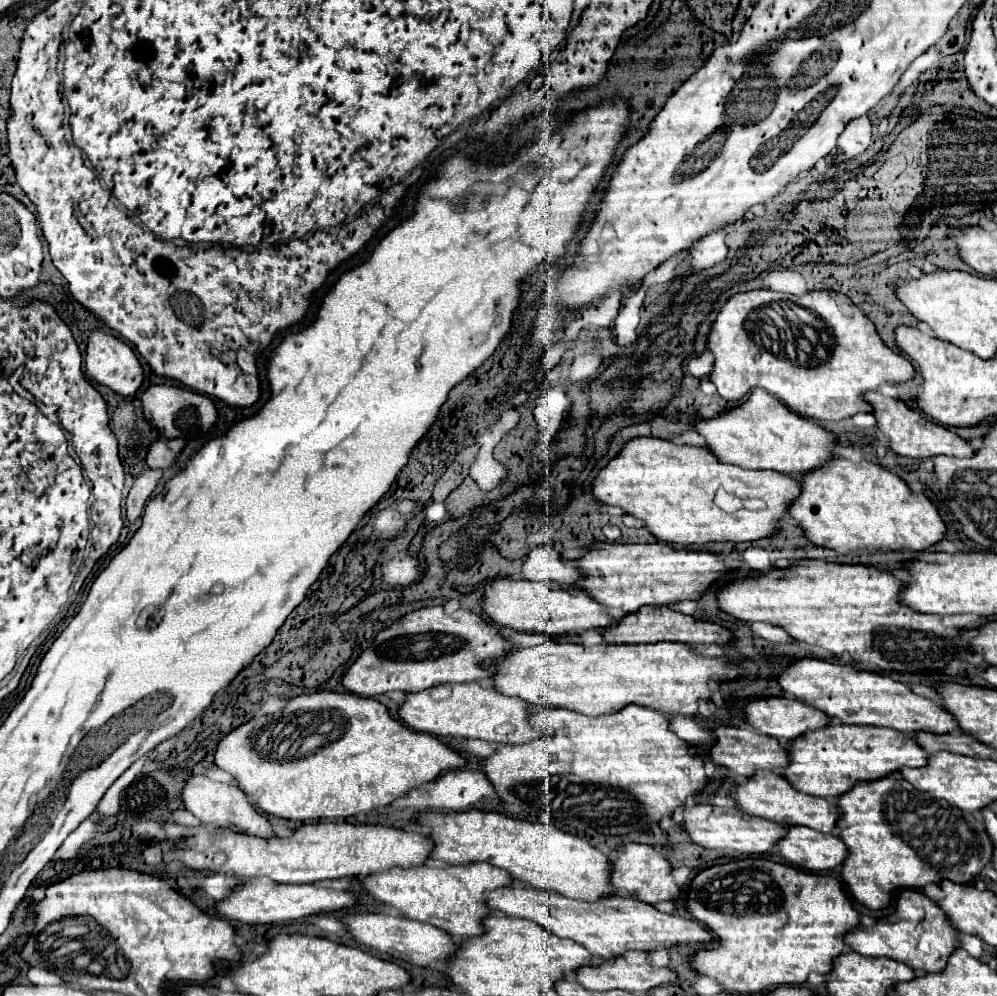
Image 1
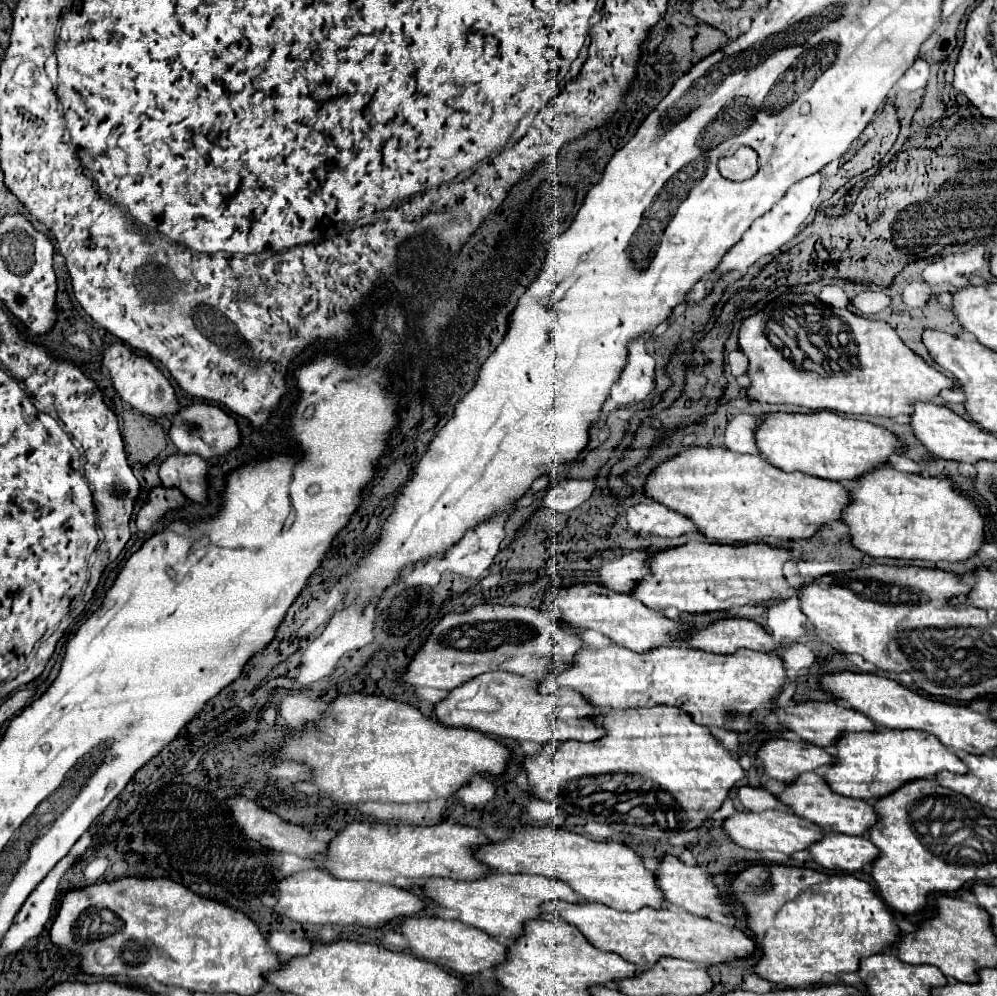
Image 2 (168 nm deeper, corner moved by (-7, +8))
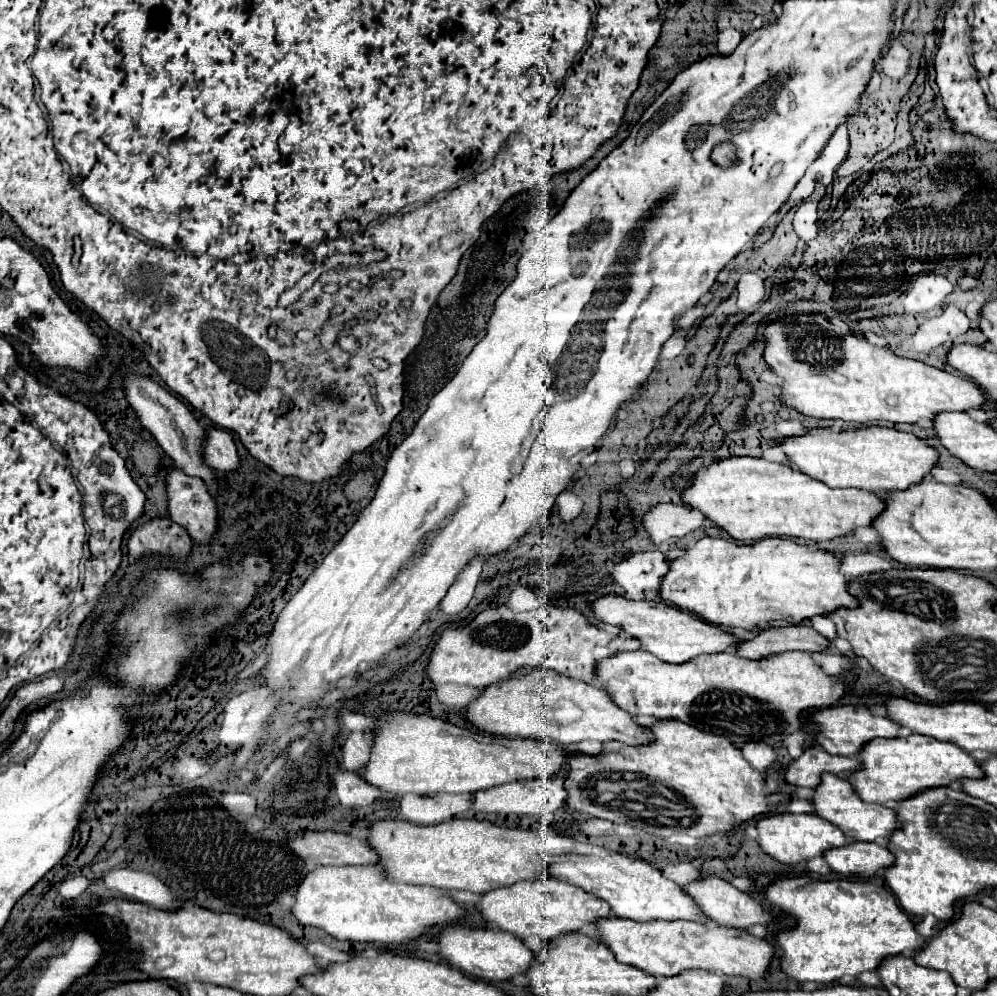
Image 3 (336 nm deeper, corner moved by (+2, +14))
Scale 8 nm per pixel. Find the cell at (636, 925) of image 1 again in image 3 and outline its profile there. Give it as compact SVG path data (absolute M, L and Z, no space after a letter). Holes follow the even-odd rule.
M606 916L594 922L600 940L618 958L618 962L634 964L654 976L674 976L686 968L714 970L730 976L744 976L758 980L766 976L774 948L758 936L748 934L740 928L718 926L714 922L692 922L692 920L650 920L636 922L630 918Z

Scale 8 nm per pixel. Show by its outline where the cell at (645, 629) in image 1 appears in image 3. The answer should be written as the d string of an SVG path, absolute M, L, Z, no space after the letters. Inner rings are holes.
M766 626L756 632L750 640L740 640L734 646L736 654L742 658L762 658L770 654L780 654L788 650L802 652L822 652L828 648L828 640L820 636L810 626Z

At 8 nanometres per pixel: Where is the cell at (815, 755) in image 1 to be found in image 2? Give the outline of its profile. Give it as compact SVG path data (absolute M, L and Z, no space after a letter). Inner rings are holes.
M879 728L879 732L855 732L843 734L839 738L837 748L837 762L827 766L825 780L833 792L843 796L859 798L859 800L879 800L907 782L921 780L921 778L935 778L939 772L949 770L955 774L965 774L967 766L961 758L949 752L939 738L919 730L889 730Z

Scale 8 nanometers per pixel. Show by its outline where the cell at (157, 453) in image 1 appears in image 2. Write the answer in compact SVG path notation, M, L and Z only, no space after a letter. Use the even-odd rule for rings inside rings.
M173 454L159 470L161 482L167 488L179 488L191 502L207 504L207 462L199 456Z

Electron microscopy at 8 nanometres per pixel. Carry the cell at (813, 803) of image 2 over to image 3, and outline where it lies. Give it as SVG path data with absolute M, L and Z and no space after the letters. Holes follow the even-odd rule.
M824 772L820 784L814 788L814 796L812 796L812 806L814 806L814 814L834 822L834 826L838 826L846 838L854 838L860 842L886 842L888 836L898 828L896 824L896 816L894 810L882 804L868 804L862 802L856 792L852 790L852 786L848 784L848 780L838 778L834 774Z

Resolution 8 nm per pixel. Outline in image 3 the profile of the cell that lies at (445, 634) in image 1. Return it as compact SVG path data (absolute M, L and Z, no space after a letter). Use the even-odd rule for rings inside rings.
M544 604L532 612L514 614L506 606L486 608L470 620L448 626L424 668L432 684L464 684L486 688L492 682L504 680L520 668L550 668L570 678L594 682L596 660L614 652L608 650L610 634L600 632L580 612L572 608L556 608Z

